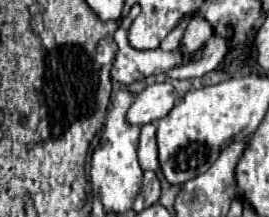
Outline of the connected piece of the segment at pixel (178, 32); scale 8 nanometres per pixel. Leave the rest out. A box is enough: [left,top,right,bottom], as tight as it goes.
[160,19,188,51]

